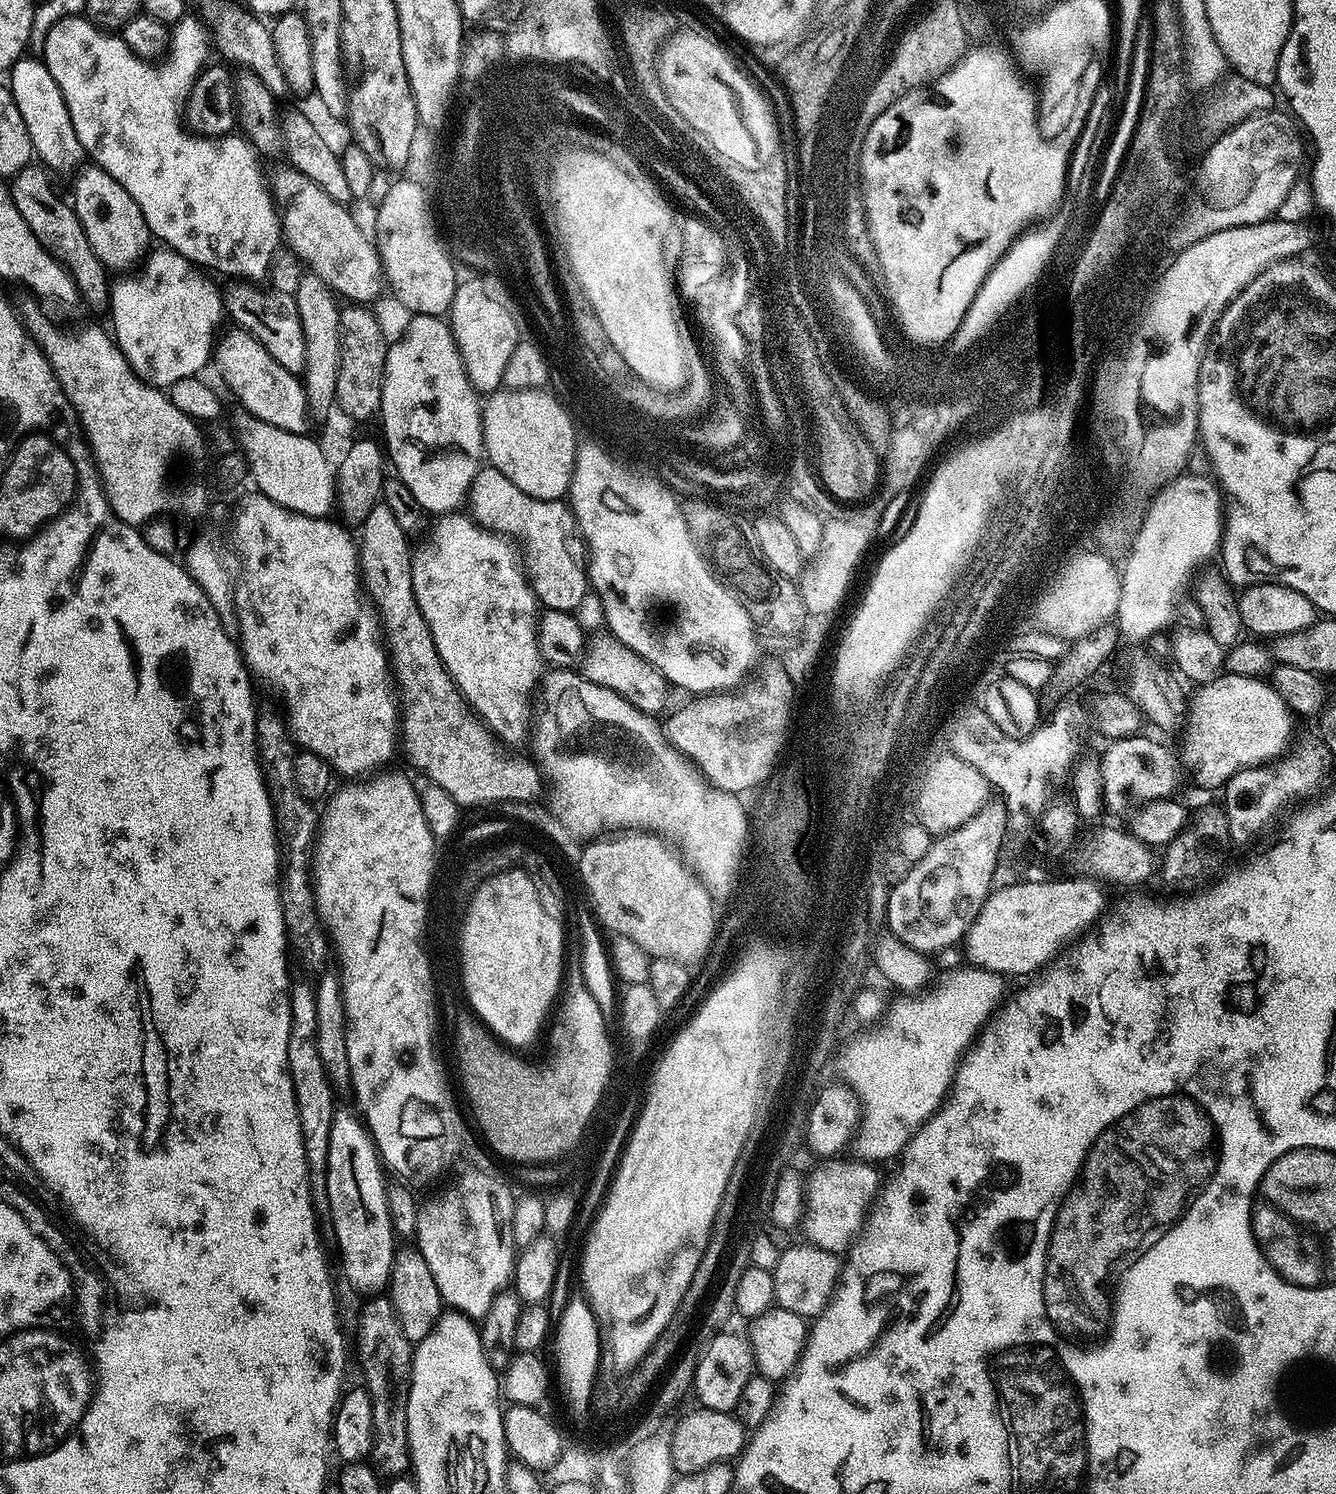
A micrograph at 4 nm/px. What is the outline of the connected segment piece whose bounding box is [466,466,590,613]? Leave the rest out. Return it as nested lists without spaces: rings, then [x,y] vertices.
[[[484,466],[468,488],[466,512],[487,532],[497,532],[499,536],[515,541],[522,553],[522,567],[528,577],[528,585],[544,608],[575,613],[576,607],[590,596],[585,565],[576,561],[568,545],[572,532],[574,536],[576,517],[564,500],[539,500],[530,494],[522,494],[522,490],[518,490],[506,474],[497,468]]]

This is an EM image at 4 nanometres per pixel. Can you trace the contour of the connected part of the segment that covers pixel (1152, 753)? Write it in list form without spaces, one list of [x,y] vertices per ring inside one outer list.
[[[1144,735],[1123,736],[1121,740],[1111,741],[1107,745],[1109,748],[1100,756],[1104,791],[1102,804],[1107,811],[1109,808],[1112,812],[1127,813],[1133,805],[1139,806],[1150,800],[1171,797],[1175,793],[1172,791],[1175,790],[1180,776],[1182,780],[1182,769],[1177,753],[1173,749],[1171,752],[1166,745],[1159,744],[1158,741]]]

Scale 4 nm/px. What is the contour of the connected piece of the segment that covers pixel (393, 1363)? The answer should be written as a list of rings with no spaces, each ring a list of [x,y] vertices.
[[[377,1294],[363,1301],[364,1309],[360,1312],[356,1324],[356,1352],[360,1355],[360,1368],[364,1371],[363,1387],[370,1394],[370,1402],[374,1410],[374,1430],[372,1431],[372,1451],[370,1463],[377,1473],[384,1478],[396,1478],[407,1473],[410,1468],[408,1459],[408,1435],[406,1434],[406,1402],[412,1377],[412,1349],[414,1344],[402,1332],[398,1322],[398,1314],[389,1297]]]

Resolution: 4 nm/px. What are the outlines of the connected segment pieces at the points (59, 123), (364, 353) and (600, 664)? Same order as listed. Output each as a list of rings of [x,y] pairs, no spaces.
[[[21,58],[12,65],[10,87],[14,102],[22,114],[22,122],[26,122],[26,130],[30,133],[35,159],[53,173],[75,173],[85,163],[86,153],[82,142],[78,142],[78,134],[74,134],[74,122],[70,122],[70,110],[66,110],[66,98],[62,98],[58,82],[50,78],[50,70],[44,65],[43,59],[28,59]]]
[[[368,306],[340,308],[340,361],[335,405],[356,422],[368,420],[371,416],[373,419],[379,413],[384,385],[384,367],[390,340],[384,337],[384,328],[376,321],[372,310]]]
[[[611,634],[596,636],[587,641],[582,657],[582,674],[598,686],[606,686],[626,698],[638,710],[649,714],[660,714],[668,704],[670,685],[665,676],[650,662],[646,662],[630,646]]]

